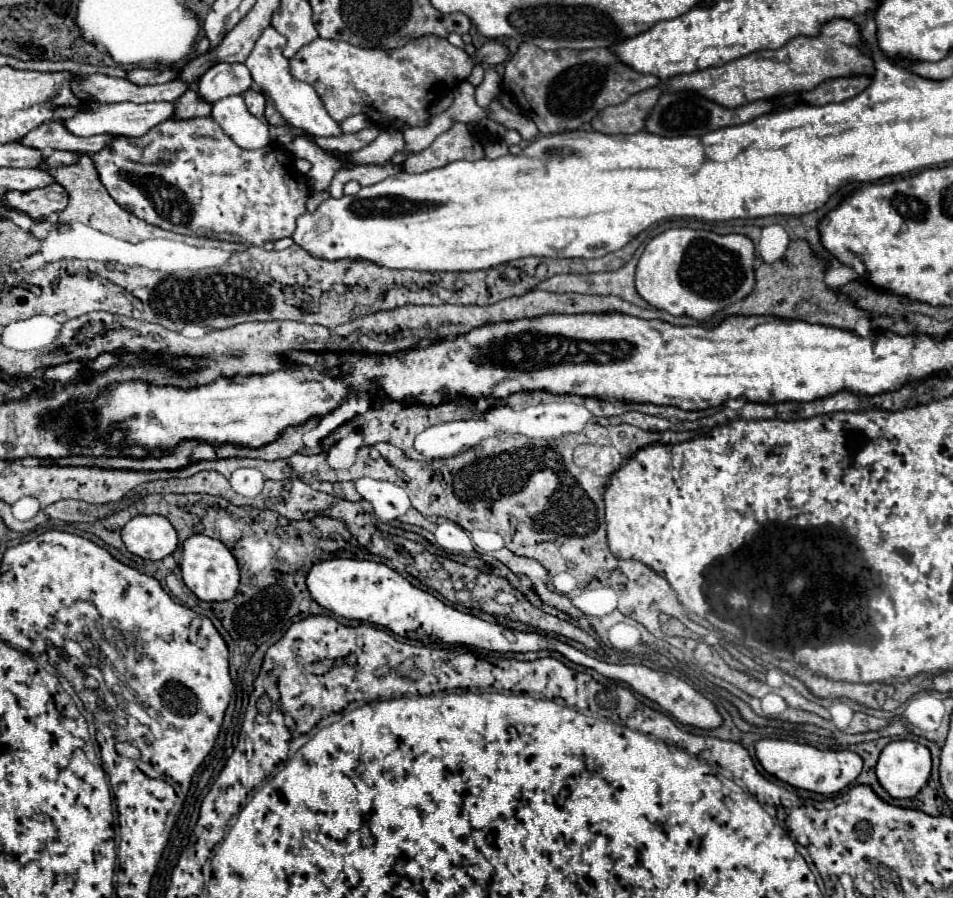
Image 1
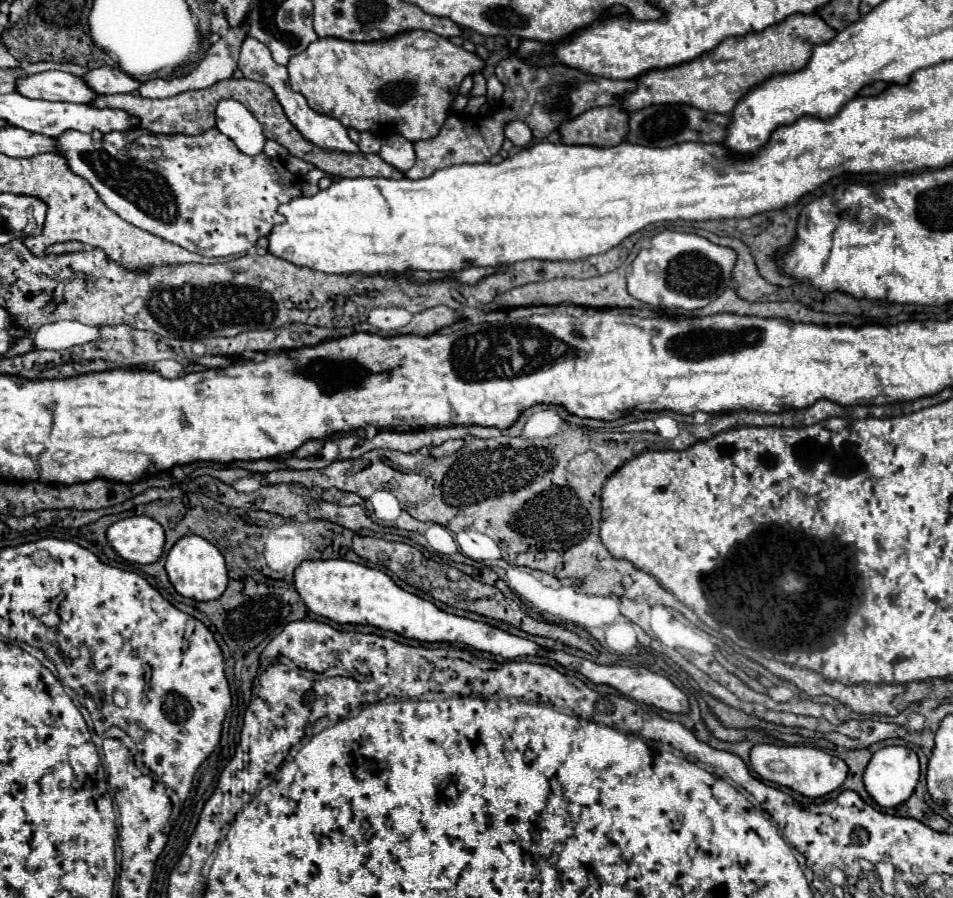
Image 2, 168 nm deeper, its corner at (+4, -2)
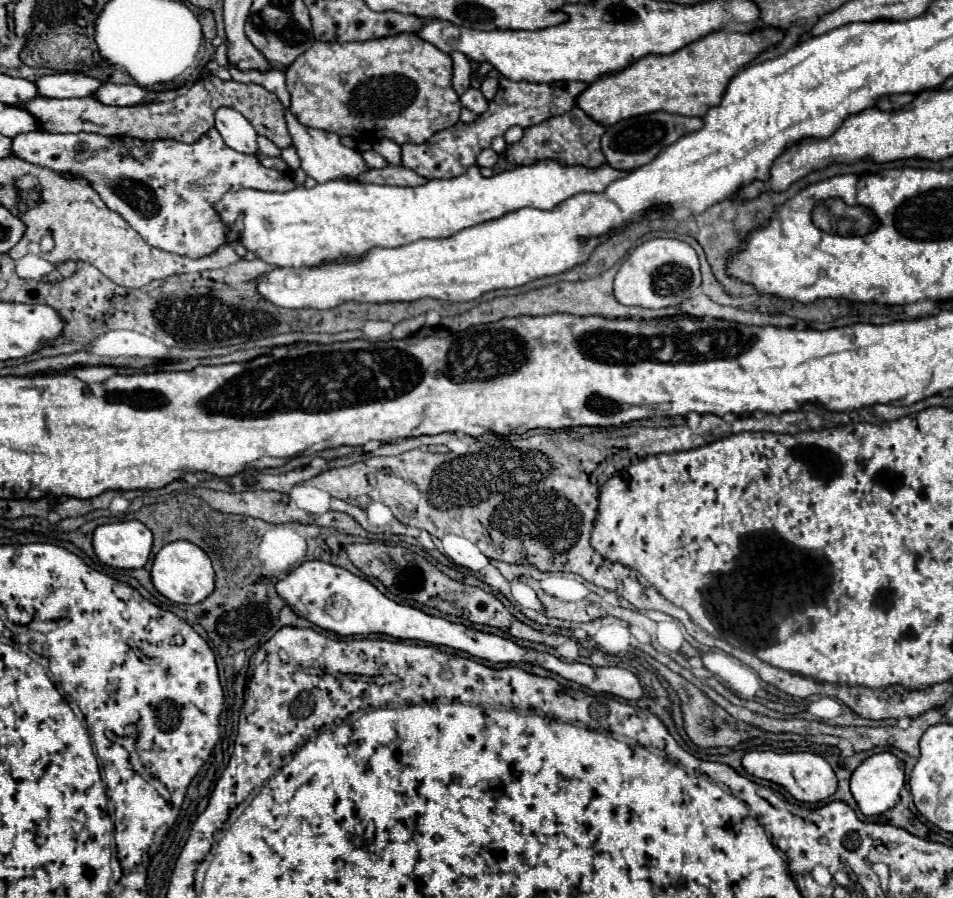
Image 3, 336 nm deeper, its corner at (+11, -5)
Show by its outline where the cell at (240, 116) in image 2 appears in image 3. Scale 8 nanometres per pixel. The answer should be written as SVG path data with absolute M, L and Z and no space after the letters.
M218 108L216 110L216 130L224 138L224 142L242 154L254 154L256 146L256 132L252 124L234 108Z

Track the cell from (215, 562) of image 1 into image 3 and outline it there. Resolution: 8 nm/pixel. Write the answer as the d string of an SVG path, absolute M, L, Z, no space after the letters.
M178 540L166 544L154 558L152 582L156 590L176 604L198 604L214 592L214 568L208 554L192 542Z

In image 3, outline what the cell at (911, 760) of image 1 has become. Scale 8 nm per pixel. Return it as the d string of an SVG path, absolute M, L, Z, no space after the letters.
M892 752L872 754L854 770L850 788L862 814L882 814L900 800L900 790L904 788L904 762Z

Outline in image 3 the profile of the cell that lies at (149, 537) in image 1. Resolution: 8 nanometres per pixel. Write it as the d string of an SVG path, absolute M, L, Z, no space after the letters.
M138 520L102 524L94 530L94 552L114 568L142 568L152 552L152 532Z

